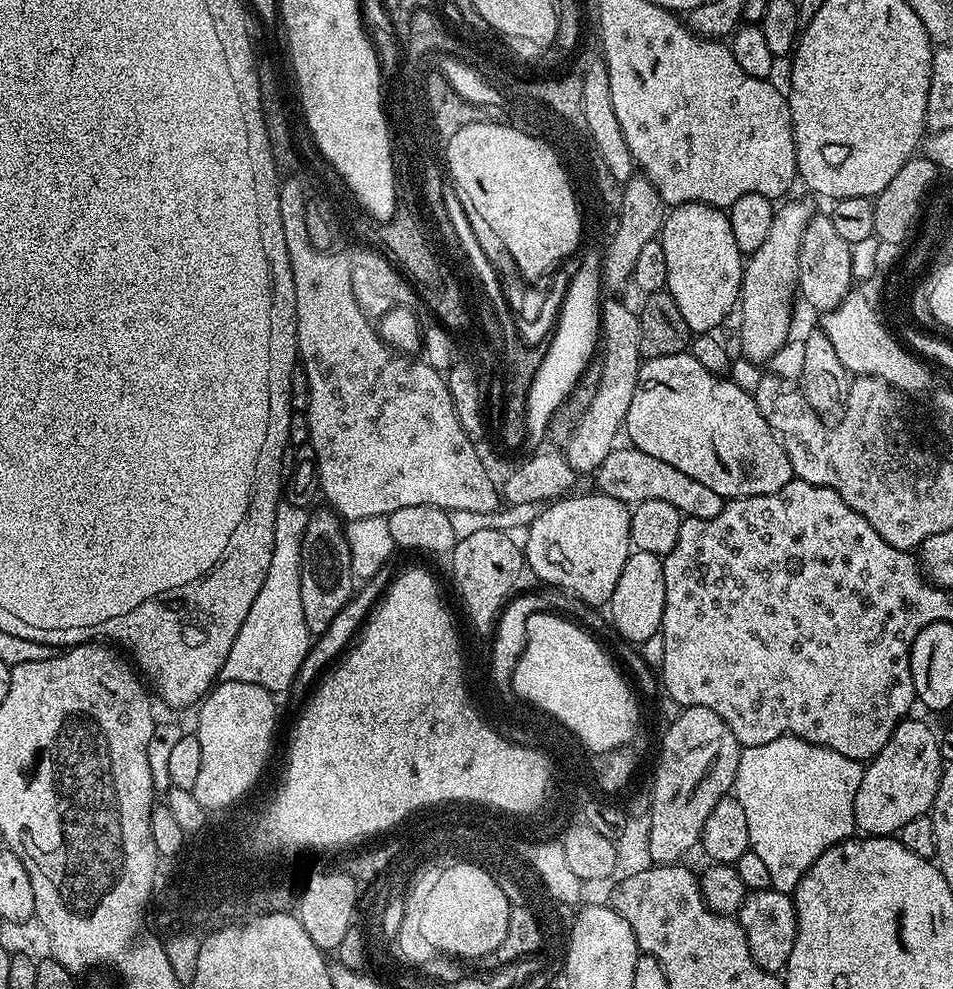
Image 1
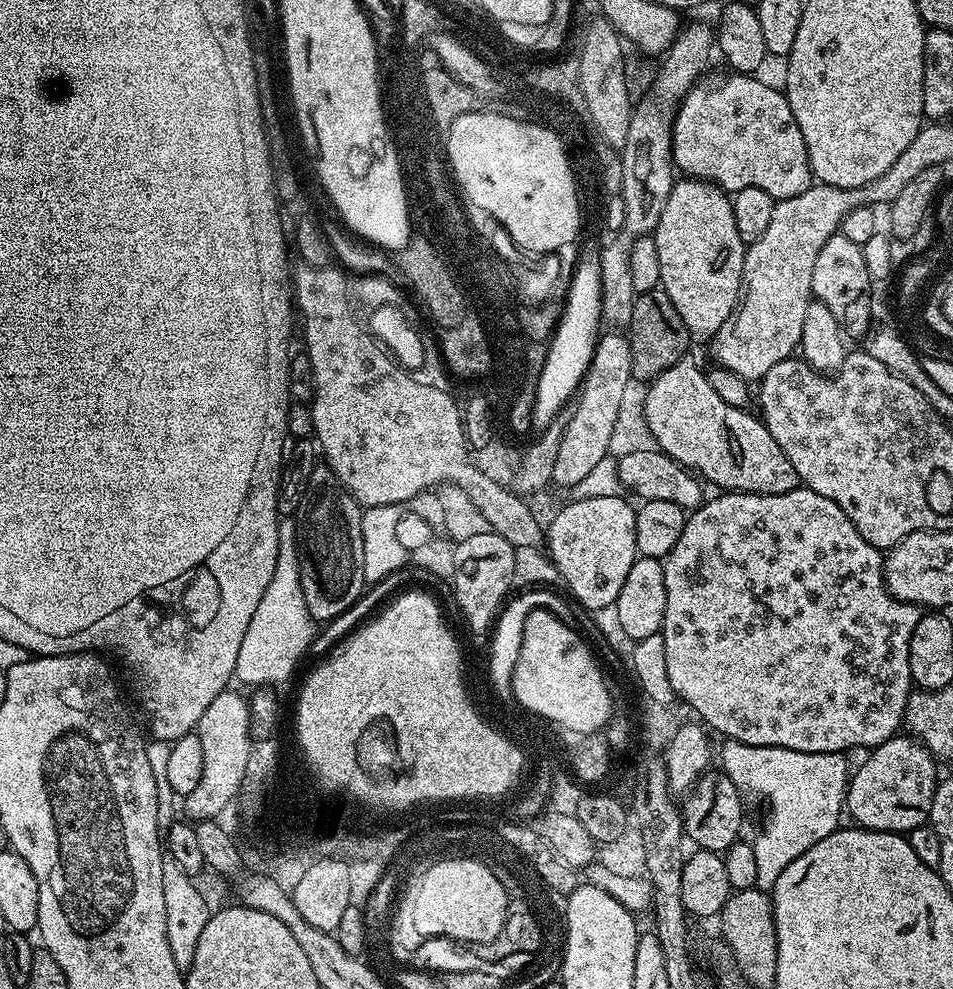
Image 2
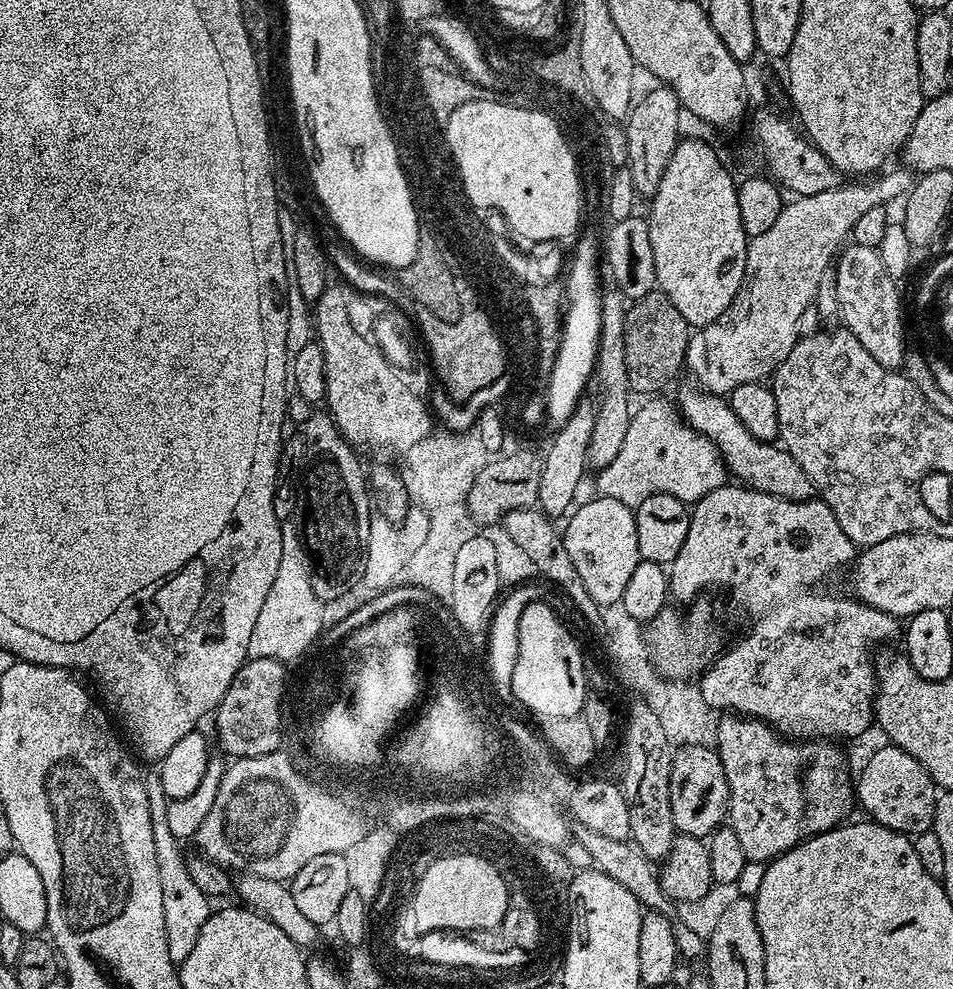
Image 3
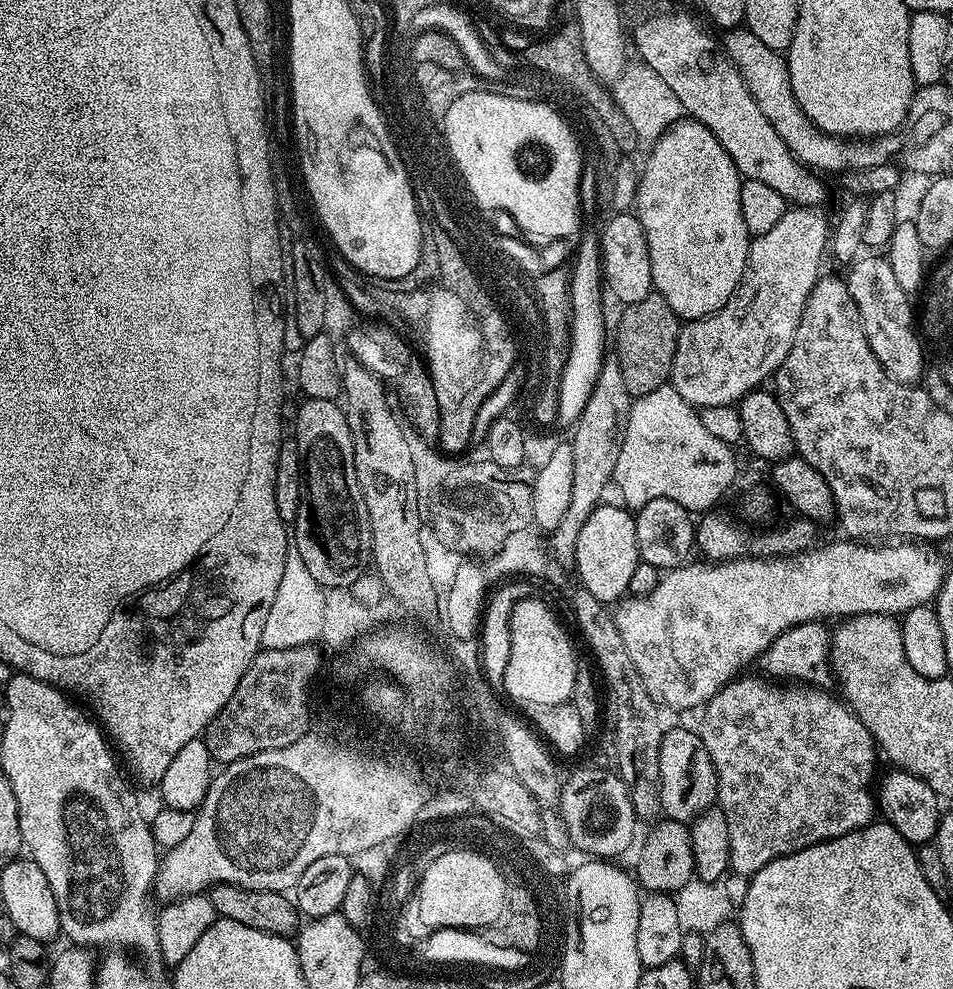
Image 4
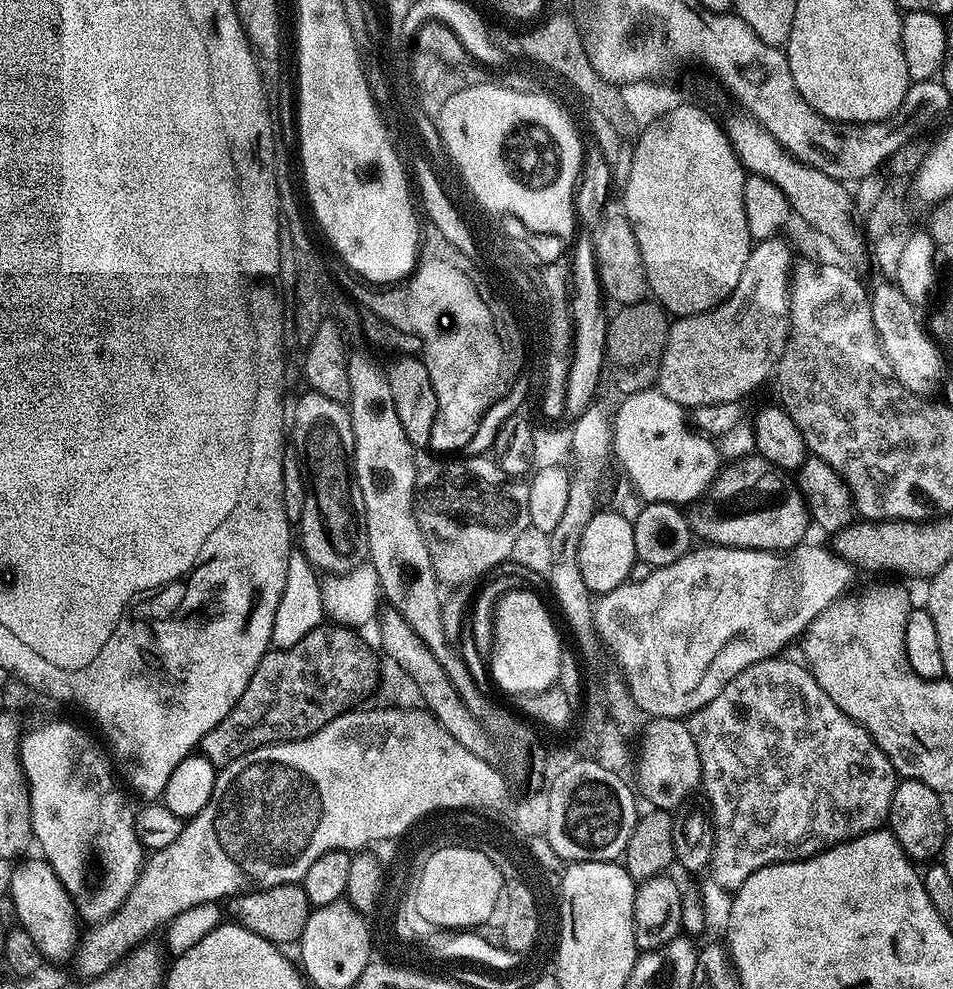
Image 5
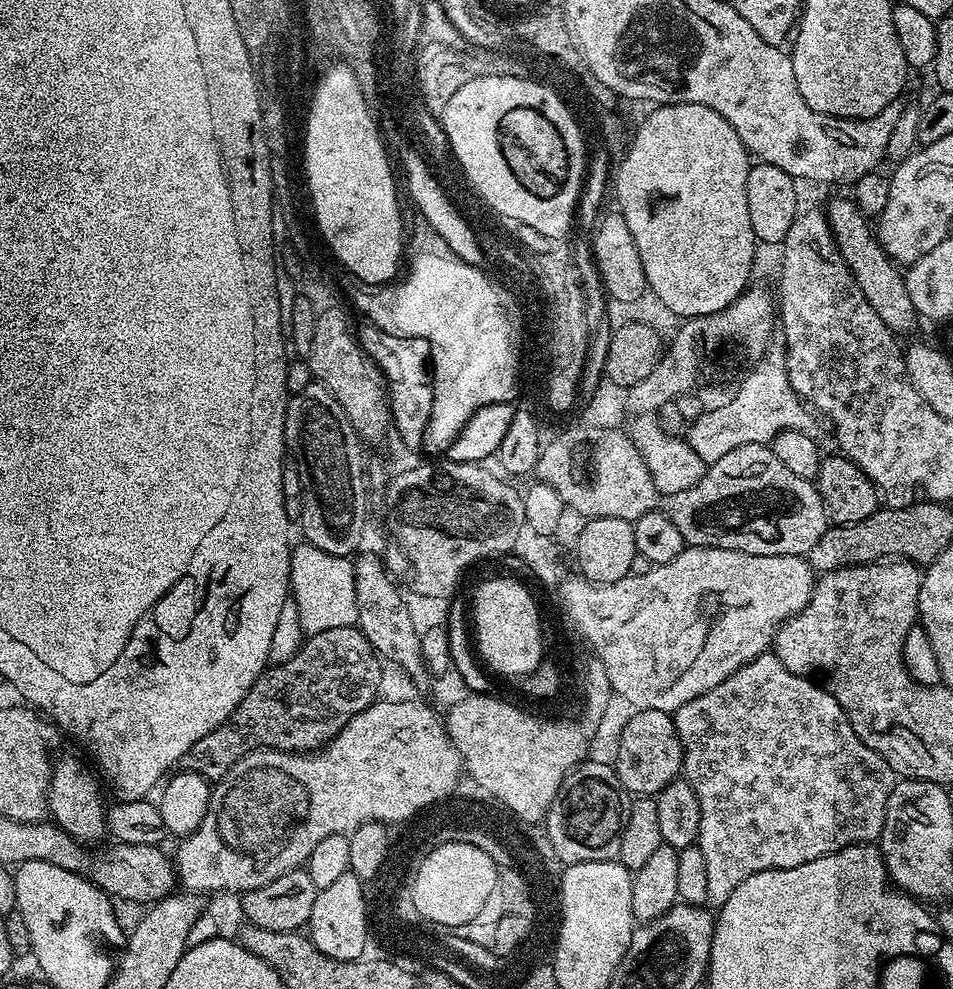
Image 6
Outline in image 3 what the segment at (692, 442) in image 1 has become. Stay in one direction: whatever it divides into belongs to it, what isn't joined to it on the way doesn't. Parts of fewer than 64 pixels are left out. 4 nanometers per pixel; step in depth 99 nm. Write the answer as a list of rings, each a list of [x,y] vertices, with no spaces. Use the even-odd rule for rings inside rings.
[[[692,388],[686,389],[680,396],[679,415],[695,432],[702,433],[707,440],[714,442],[729,473],[733,477],[737,476],[735,477],[737,481],[743,482],[747,487],[754,488],[758,492],[786,498],[790,502],[813,499],[814,489],[806,470],[802,470],[802,466],[794,462],[789,452],[785,452],[783,447],[775,443],[754,438],[754,434],[750,434],[750,430],[746,430],[746,426],[738,422],[738,414],[734,414],[727,399]]]

